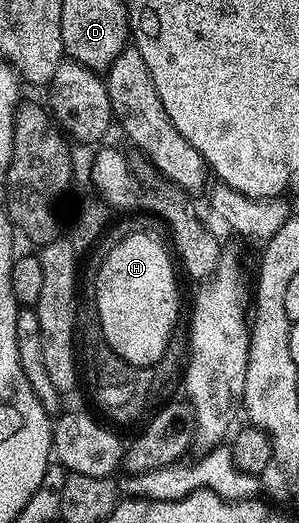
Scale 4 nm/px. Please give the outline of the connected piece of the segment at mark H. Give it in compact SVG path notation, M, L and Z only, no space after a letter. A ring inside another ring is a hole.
M147 231L131 233L107 252L105 259L97 267L96 273L99 274L95 277L93 304L98 313L100 330L107 341L107 346L129 364L154 367L157 359L165 355L165 347L169 343L171 332L175 330L180 320L179 285L175 282L177 265L172 254L169 249L167 254L166 247L149 234L150 232Z

